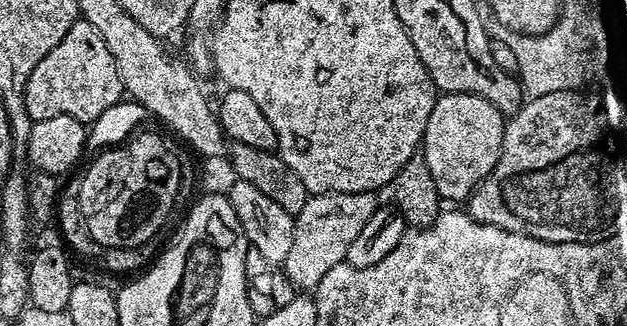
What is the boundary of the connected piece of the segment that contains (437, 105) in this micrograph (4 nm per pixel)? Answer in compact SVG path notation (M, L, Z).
M448 92L439 95L434 101L432 110L426 118L422 130L420 145L420 163L430 178L431 186L443 201L465 201L470 193L478 187L479 180L490 170L496 155L496 137L500 132L500 120L494 117L491 101L484 96L473 96L463 92Z

